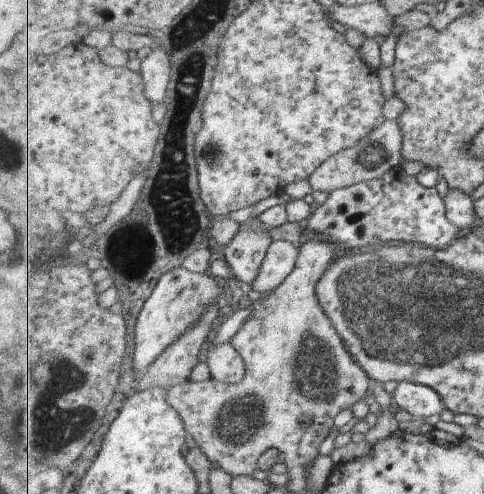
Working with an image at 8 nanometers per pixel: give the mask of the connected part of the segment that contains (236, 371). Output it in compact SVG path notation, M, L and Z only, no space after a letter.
M233 338L221 345L210 347L208 363L212 378L238 384L244 382L246 378L247 362L232 340Z

